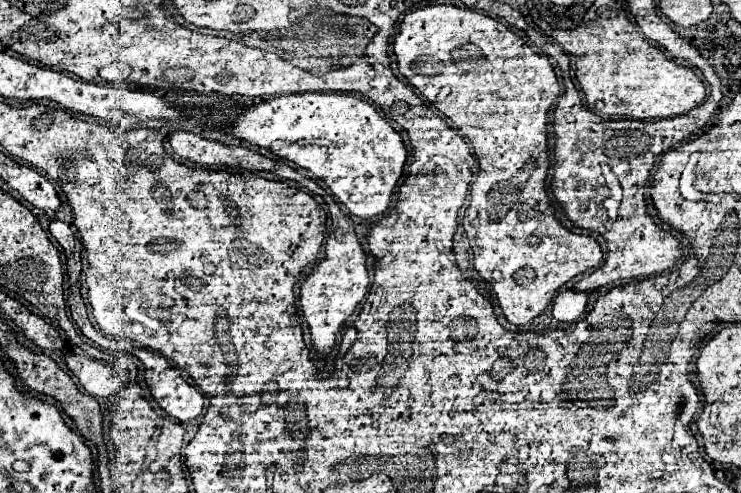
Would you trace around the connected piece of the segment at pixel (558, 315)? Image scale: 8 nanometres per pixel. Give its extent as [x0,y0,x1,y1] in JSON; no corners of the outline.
[553,289,589,323]

